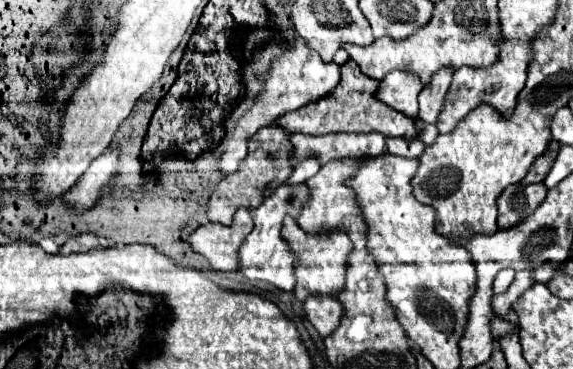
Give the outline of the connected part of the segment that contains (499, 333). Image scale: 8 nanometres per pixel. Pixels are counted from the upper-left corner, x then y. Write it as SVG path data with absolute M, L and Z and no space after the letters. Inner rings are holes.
M493 317L493 321L491 321L491 331L493 331L493 339L497 341L499 337L503 337L505 333L509 333L511 331L511 323L507 323L507 321L501 321L501 319L497 319L497 317Z

